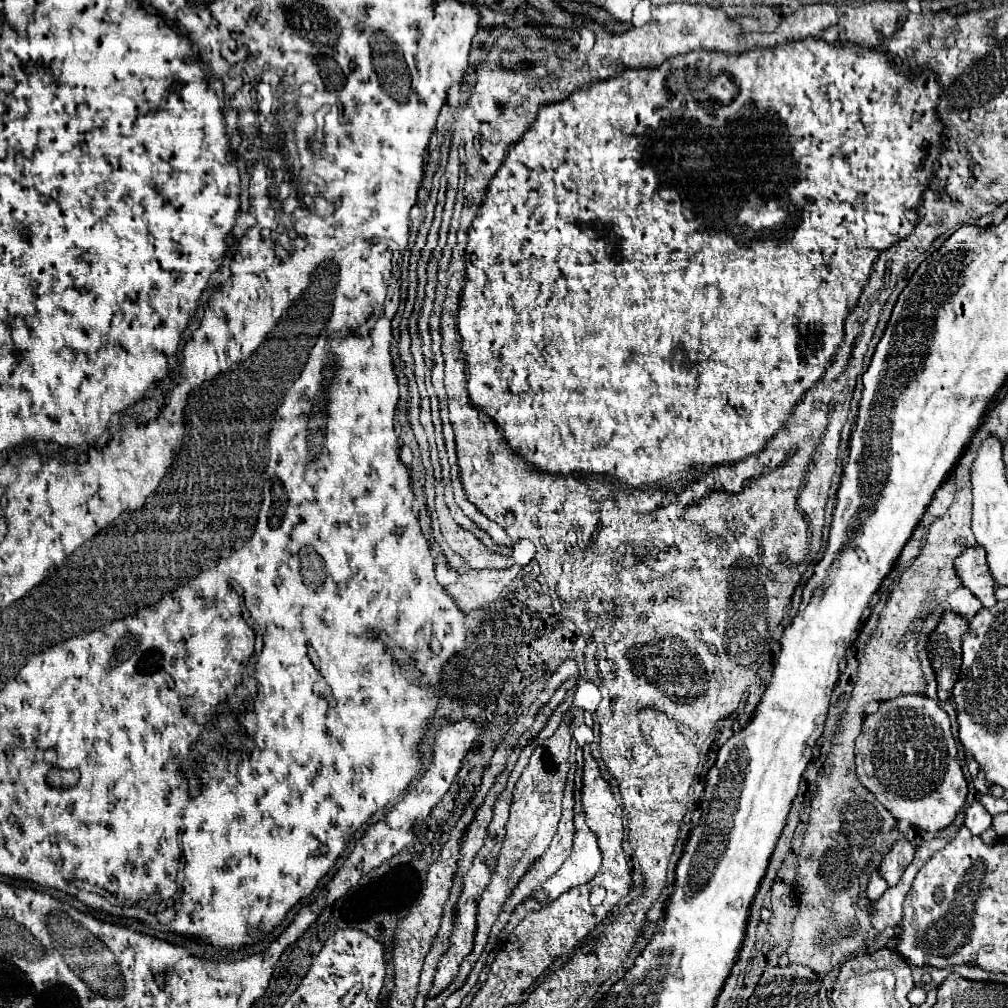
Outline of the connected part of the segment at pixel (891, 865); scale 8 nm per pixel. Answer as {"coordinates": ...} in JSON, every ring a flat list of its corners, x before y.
{"coordinates":[[899,838,891,846,891,850,883,856,883,860,879,864,879,872,887,880,889,886,895,886,899,882,901,874,913,860,913,854,915,854,915,846,907,838]]}

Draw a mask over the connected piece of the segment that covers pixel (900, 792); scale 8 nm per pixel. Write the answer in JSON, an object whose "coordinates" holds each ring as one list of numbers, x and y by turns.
{"coordinates":[[897,696,895,700,881,702,879,710,865,716,863,720,863,730,855,742,855,756,857,776,861,784,869,792,873,792,875,798,897,820,907,820,909,824,927,832,939,832,955,820,959,808,963,808,965,804,967,782,957,758,957,746,951,736,949,716,939,708,935,700,927,696]]}

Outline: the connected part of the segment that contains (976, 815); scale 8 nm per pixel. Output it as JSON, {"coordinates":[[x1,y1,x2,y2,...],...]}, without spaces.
{"coordinates":[[973,802,971,806,967,806,967,810,965,810,965,826,973,834,981,834,983,830,987,830,991,826,991,814,987,814,987,810,983,810,981,802]]}

